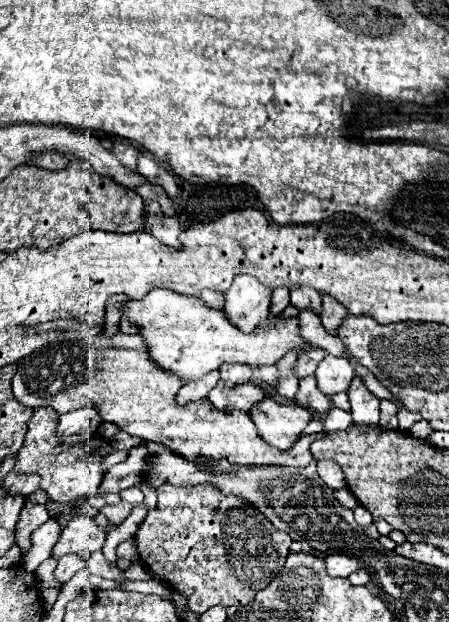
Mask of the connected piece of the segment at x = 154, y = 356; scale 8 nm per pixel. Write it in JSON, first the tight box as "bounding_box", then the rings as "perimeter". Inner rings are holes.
{"bounding_box":[120,290,308,382],"perimeter":[[[154,290],[142,300],[130,300],[120,306],[120,314],[130,318],[130,322],[138,328],[138,334],[146,342],[150,360],[160,366],[164,372],[178,376],[184,382],[200,380],[208,372],[220,368],[224,362],[238,362],[248,366],[264,366],[276,364],[288,350],[302,350],[308,346],[298,336],[298,320],[266,320],[254,332],[242,334],[238,328],[226,320],[222,310],[208,308],[200,298],[194,296],[178,296],[176,292]]]}

